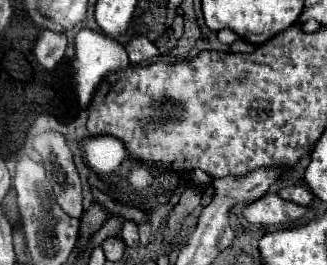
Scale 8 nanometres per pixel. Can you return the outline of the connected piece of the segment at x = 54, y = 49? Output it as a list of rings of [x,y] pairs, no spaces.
[[[44,30],[34,42],[32,53],[44,68],[52,70],[64,58],[66,46],[68,46],[68,40],[64,34]]]

